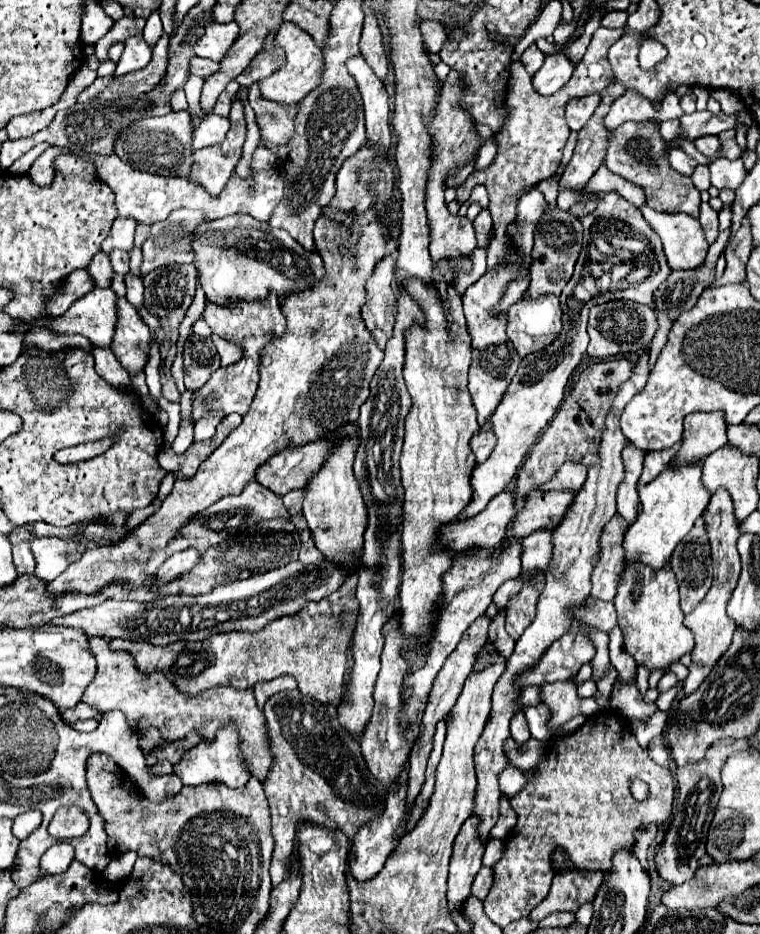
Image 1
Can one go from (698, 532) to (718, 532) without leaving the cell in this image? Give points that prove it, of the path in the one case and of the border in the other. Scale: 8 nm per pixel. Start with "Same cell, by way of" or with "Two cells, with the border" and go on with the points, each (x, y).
Two cells, with the border (691, 612), (702, 602), (702, 599), (704, 599), (713, 583), (713, 559), (703, 516)

